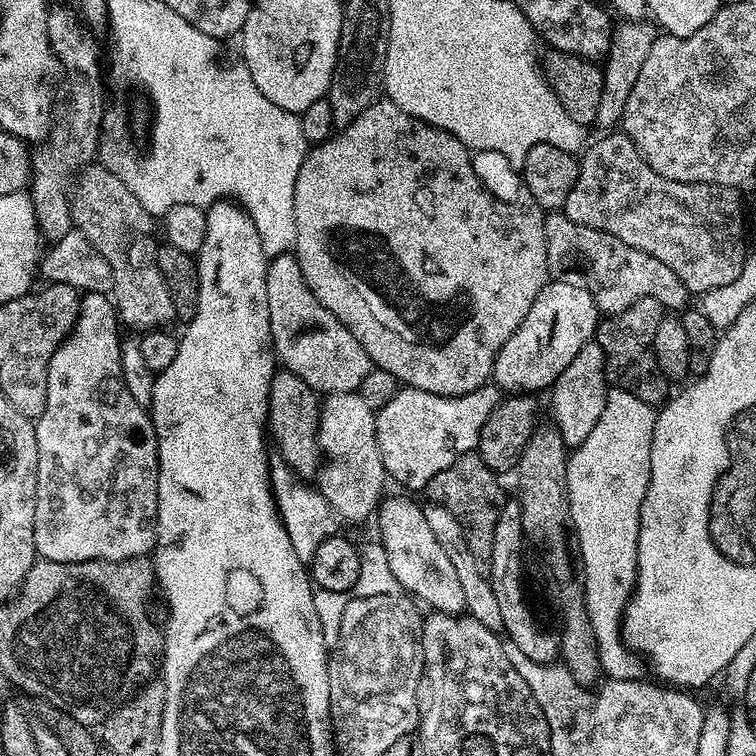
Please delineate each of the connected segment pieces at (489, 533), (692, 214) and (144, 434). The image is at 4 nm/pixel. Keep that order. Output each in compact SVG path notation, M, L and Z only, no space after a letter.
M479 454L460 456L453 464L446 466L442 474L434 474L426 489L429 501L441 504L454 518L458 518L458 526L462 526L462 534L466 538L466 546L470 546L470 554L474 554L474 562L478 562L478 570L487 573L490 566L490 554L494 550L494 522L498 522L500 507L503 506L506 493L500 485L501 477L482 462Z
M620 130L613 131L611 134L604 134L601 140L596 140L591 144L592 141L583 149L582 155L579 157L578 182L574 182L574 190L570 190L570 198L566 198L564 203L562 211L565 216L569 216L571 220L582 226L590 226L594 230L614 234L614 238L622 238L622 242L626 242L626 246L634 246L634 250L642 250L646 254L650 254L650 258L658 258L658 262L670 266L670 270L674 270L674 274L678 274L678 278L682 278L682 282L692 294L718 290L718 286L727 286L729 282L734 282L734 278L738 278L738 274L742 274L744 258L748 255L750 248L749 245L744 245L744 204L740 201L741 189L739 187L731 184L683 184L677 180L662 178L662 174L658 174L644 161L644 155L636 149L631 138L625 136Z
M85 292L80 298L80 313L71 334L54 350L46 378L46 410L35 417L38 438L38 478L36 479L36 505L34 506L34 546L37 557L50 562L90 562L91 560L129 560L135 556L148 556L156 547L156 515L158 514L158 442L149 409L134 402L122 378L122 325L115 303L105 293Z

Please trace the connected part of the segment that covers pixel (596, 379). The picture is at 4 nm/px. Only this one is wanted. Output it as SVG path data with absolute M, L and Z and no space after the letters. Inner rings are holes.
M589 342L574 354L570 366L558 374L558 378L552 383L550 395L552 395L552 416L551 423L555 424L558 434L562 434L564 443L569 449L578 447L590 435L590 430L602 418L602 410L608 401L610 385L604 377L606 358L602 354L602 346Z

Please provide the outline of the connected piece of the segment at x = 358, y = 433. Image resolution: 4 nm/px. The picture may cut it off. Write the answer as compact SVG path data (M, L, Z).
M359 391L329 392L323 397L320 405L320 425L318 426L318 446L323 457L318 473L318 491L324 495L326 502L341 521L349 520L352 524L360 524L363 520L371 521L377 515L382 503L384 480L386 473L382 454L378 450L376 437L376 412L362 399Z

